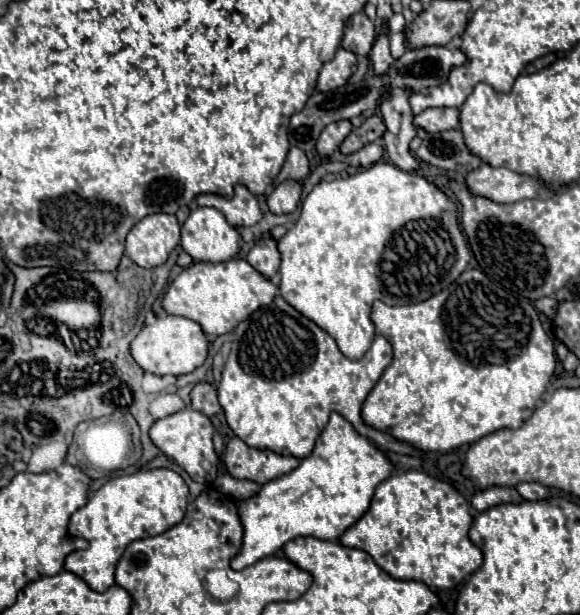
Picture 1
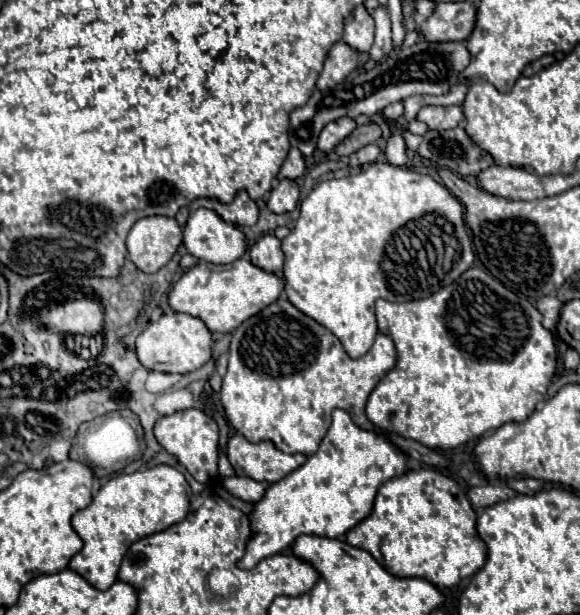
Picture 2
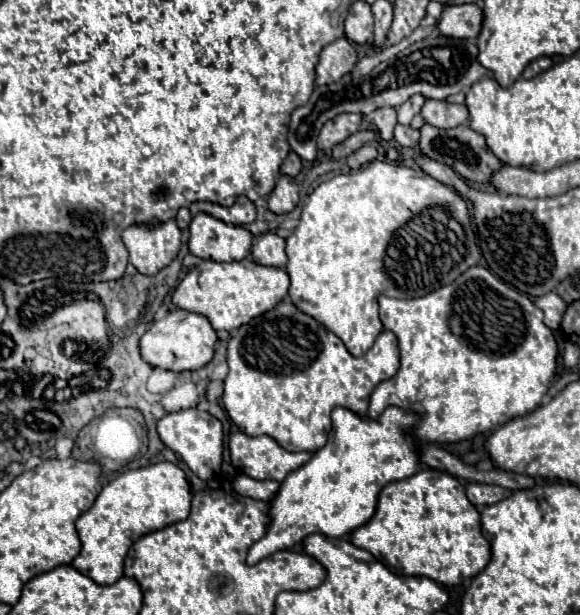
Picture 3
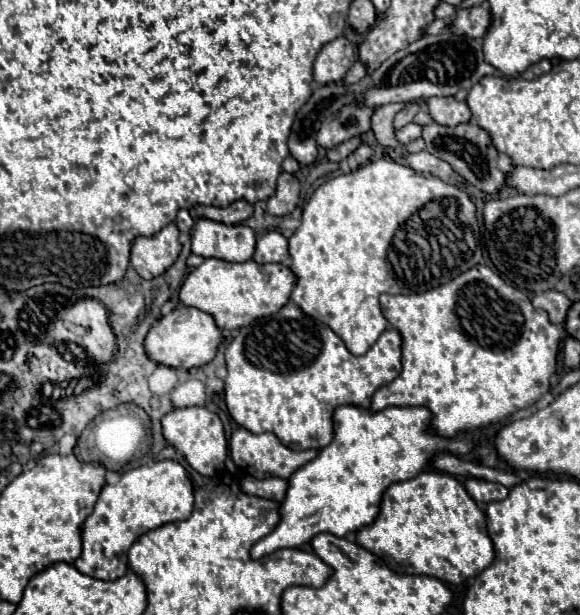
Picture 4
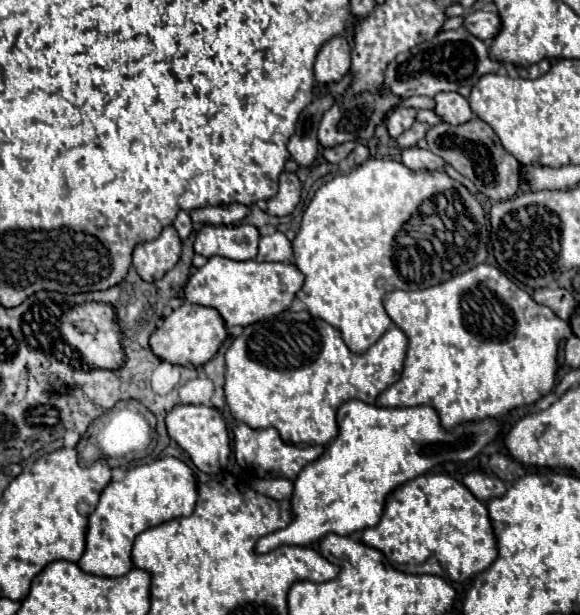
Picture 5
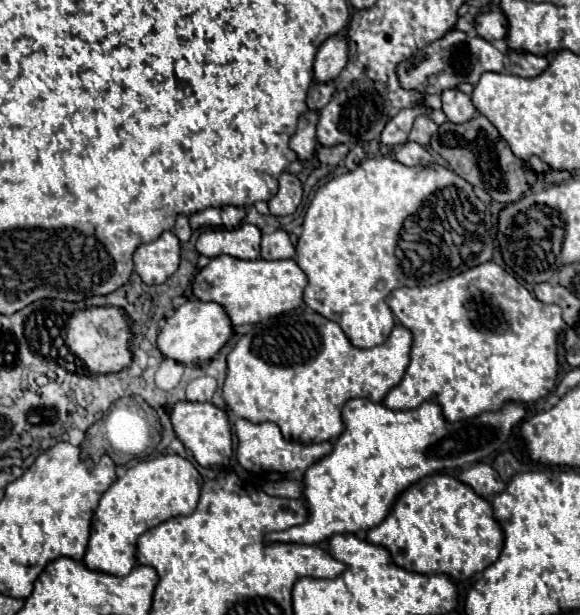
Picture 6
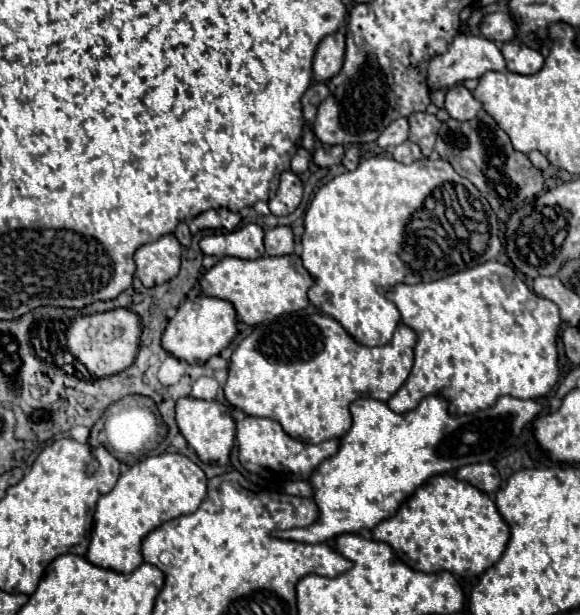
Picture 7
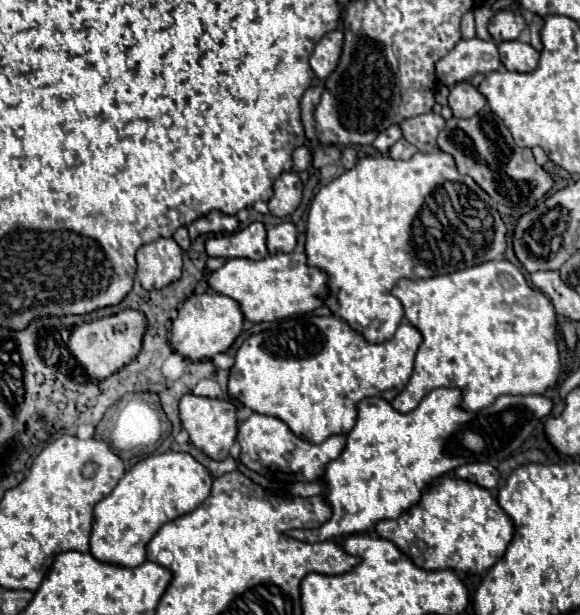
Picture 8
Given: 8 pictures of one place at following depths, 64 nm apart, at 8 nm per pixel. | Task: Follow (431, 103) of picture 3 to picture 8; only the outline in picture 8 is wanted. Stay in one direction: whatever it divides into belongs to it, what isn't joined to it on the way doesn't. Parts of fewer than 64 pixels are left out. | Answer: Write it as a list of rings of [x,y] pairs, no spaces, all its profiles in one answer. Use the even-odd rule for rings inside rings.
[[[458,82],[450,90],[448,104],[450,104],[454,116],[470,118],[470,116],[478,114],[486,106],[486,100],[484,100],[484,96],[480,96],[478,88],[474,88],[470,82]]]

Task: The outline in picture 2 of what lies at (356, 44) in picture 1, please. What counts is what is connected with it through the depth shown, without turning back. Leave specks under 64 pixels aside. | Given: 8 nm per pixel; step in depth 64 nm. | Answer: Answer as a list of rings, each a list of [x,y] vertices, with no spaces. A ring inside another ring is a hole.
[[[362,4],[344,20],[344,42],[360,52],[368,52],[374,42],[374,20]]]

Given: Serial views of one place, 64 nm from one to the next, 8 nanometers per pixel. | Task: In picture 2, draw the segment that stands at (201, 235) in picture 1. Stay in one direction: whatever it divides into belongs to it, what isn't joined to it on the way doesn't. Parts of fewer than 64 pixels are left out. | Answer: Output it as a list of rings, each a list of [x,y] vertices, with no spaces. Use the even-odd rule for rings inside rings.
[[[200,208],[184,226],[186,250],[212,264],[230,264],[246,252],[246,234],[234,224],[224,222],[216,212]]]

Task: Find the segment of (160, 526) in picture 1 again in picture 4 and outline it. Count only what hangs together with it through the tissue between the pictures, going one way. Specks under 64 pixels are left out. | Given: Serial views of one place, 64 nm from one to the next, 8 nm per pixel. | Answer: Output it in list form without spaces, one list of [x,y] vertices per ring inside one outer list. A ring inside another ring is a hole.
[[[160,460],[152,466],[138,466],[128,470],[118,484],[102,488],[94,512],[82,526],[82,554],[74,566],[100,580],[116,580],[128,572],[128,548],[144,532],[168,524],[172,520],[186,520],[192,514],[194,486],[186,468],[176,460]]]

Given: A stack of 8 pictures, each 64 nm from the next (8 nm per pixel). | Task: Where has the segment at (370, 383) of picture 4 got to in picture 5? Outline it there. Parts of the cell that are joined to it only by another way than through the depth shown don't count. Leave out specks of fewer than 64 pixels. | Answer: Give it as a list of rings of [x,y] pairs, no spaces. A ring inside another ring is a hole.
[[[286,310],[278,316],[272,316],[268,320],[262,320],[262,322],[256,322],[252,326],[246,326],[244,332],[232,342],[232,346],[228,348],[226,352],[226,384],[224,384],[224,394],[226,394],[226,404],[230,406],[230,412],[236,420],[248,424],[250,428],[268,428],[268,426],[274,426],[282,440],[288,442],[288,444],[330,444],[332,438],[336,438],[336,408],[340,408],[340,404],[344,404],[346,400],[352,400],[352,398],[358,398],[362,402],[368,402],[368,404],[374,404],[376,398],[380,396],[380,392],[384,392],[384,388],[396,384],[396,380],[400,380],[400,372],[404,368],[404,348],[408,348],[408,340],[404,340],[404,332],[400,332],[400,328],[392,326],[372,348],[368,348],[364,354],[354,354],[342,340],[340,336],[340,330],[330,326],[328,322],[320,320],[320,318],[314,318],[310,312],[300,312],[300,310]]]

